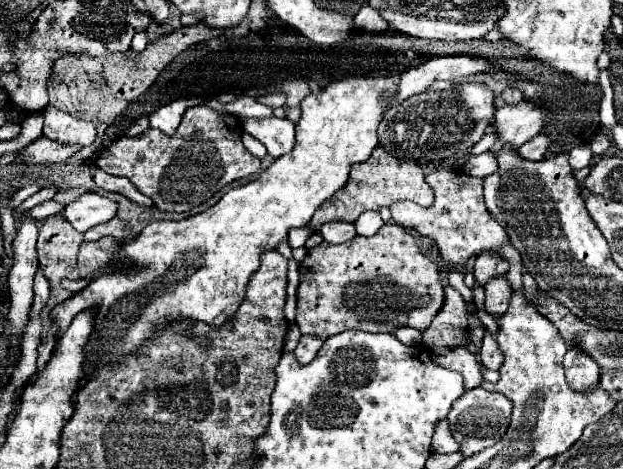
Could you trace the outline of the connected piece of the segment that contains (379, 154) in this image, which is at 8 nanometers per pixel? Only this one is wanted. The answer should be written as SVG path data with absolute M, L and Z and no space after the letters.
M376 147L370 155L368 161L364 163L356 163L350 171L350 179L346 183L346 187L342 187L340 191L336 191L328 201L324 201L317 209L309 227L313 231L319 229L328 221L346 221L346 223L354 223L354 219L368 209L378 211L380 207L388 207L396 201L414 201L418 205L432 205L434 195L432 189L428 187L428 183L424 181L424 171L420 169L420 165L416 161L408 161L408 159L398 159L392 153L386 153L386 149Z

